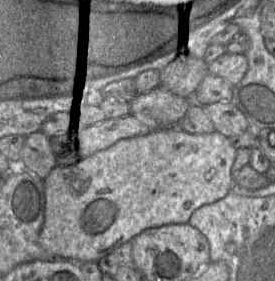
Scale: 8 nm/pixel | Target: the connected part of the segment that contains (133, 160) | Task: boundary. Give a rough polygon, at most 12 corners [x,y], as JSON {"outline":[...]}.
{"outline":[[166,127],[43,179],[39,244],[98,262],[234,184],[217,131]]}

